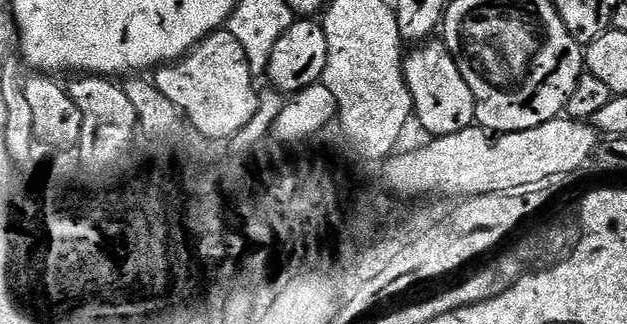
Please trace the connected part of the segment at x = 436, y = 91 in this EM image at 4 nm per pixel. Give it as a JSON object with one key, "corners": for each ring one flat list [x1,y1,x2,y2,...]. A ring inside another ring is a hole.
{"corners":[[431,38,420,43,411,53,402,57,403,76,412,96,414,114,421,120,425,130,434,138,457,134,475,124,475,99,469,82,461,78,453,54,443,45,442,39]]}

